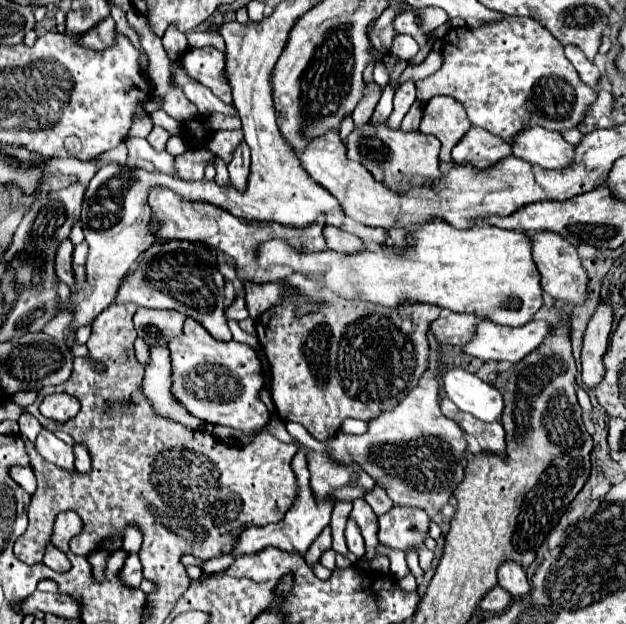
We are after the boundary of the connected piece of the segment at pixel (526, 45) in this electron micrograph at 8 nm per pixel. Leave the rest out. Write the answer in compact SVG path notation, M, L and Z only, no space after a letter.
M506 16L502 22L490 22L490 26L450 28L442 40L442 56L442 68L432 76L416 82L418 100L422 98L422 102L428 102L436 94L452 96L464 104L472 126L486 128L506 142L516 132L532 124L556 132L576 128L576 124L584 118L586 108L596 100L596 92L578 78L578 72L574 66L570 66L570 60L564 56L560 42L532 18Z

